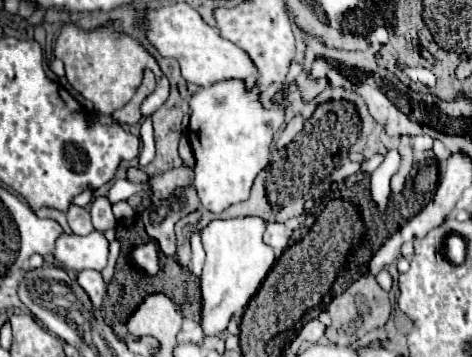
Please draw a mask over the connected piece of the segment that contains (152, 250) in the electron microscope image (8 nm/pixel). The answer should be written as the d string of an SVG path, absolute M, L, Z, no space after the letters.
M150 241L150 243L134 247L130 251L130 263L134 263L146 275L158 273L158 249L156 249L156 245Z

